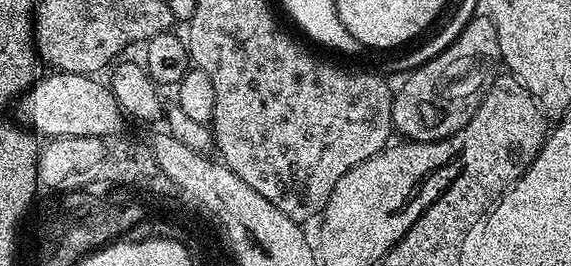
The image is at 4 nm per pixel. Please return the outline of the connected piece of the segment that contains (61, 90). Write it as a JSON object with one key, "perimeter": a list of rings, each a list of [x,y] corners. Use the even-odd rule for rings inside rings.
{"perimeter":[[[50,72],[50,75],[39,77],[38,81],[17,99],[17,117],[27,127],[33,128],[39,135],[46,134],[47,139],[51,138],[101,138],[114,134],[124,123],[122,109],[118,106],[117,100],[105,85],[98,83],[97,77],[88,74],[63,74],[61,72]]]}

